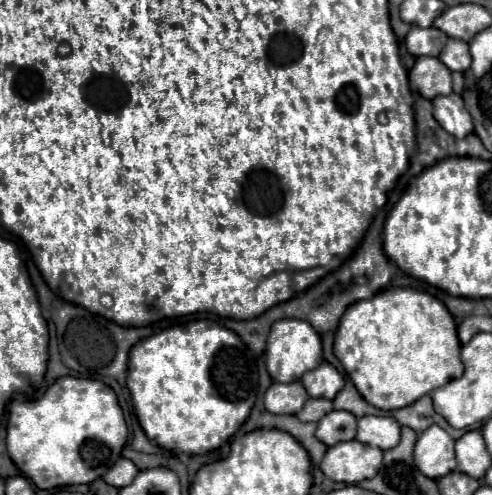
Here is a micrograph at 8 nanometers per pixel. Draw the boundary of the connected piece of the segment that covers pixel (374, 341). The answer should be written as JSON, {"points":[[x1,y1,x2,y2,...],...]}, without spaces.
{"points":[[388,288,370,300,360,300,348,306,336,330,334,354,342,362,362,398,380,410,408,406,434,388,444,386,452,378,460,378,464,372,460,362,460,340,452,314,438,298,412,288]]}

